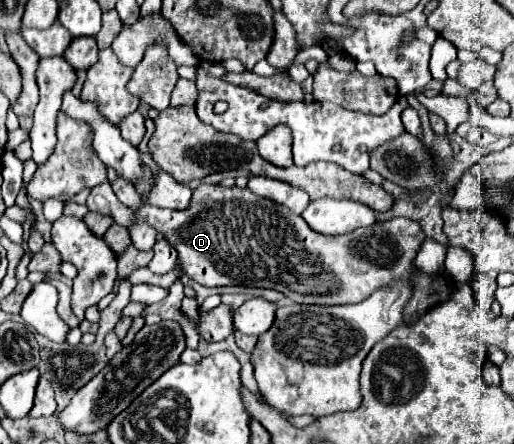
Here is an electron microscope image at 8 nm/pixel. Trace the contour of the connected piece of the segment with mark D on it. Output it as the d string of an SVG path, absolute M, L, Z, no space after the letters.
M108 181L90 191L86 207L110 215L124 227L144 221L154 227L156 233L162 233L162 237L178 251L178 265L169 273L157 275L148 267L137 269L129 277L133 286L170 287L182 273L206 287L268 287L282 291L294 303L350 305L364 301L364 297L388 287L392 281L408 281L412 297L402 311L404 325L412 325L416 317L444 305L454 293L454 281L446 273L424 273L414 265L414 257L424 243L424 233L418 221L406 217L376 221L370 227L360 227L342 237L326 237L314 233L300 215L290 213L290 209L270 199L254 195L248 187L226 189L222 185L200 185L192 193L188 209L176 211L142 205L134 211L114 197Z

